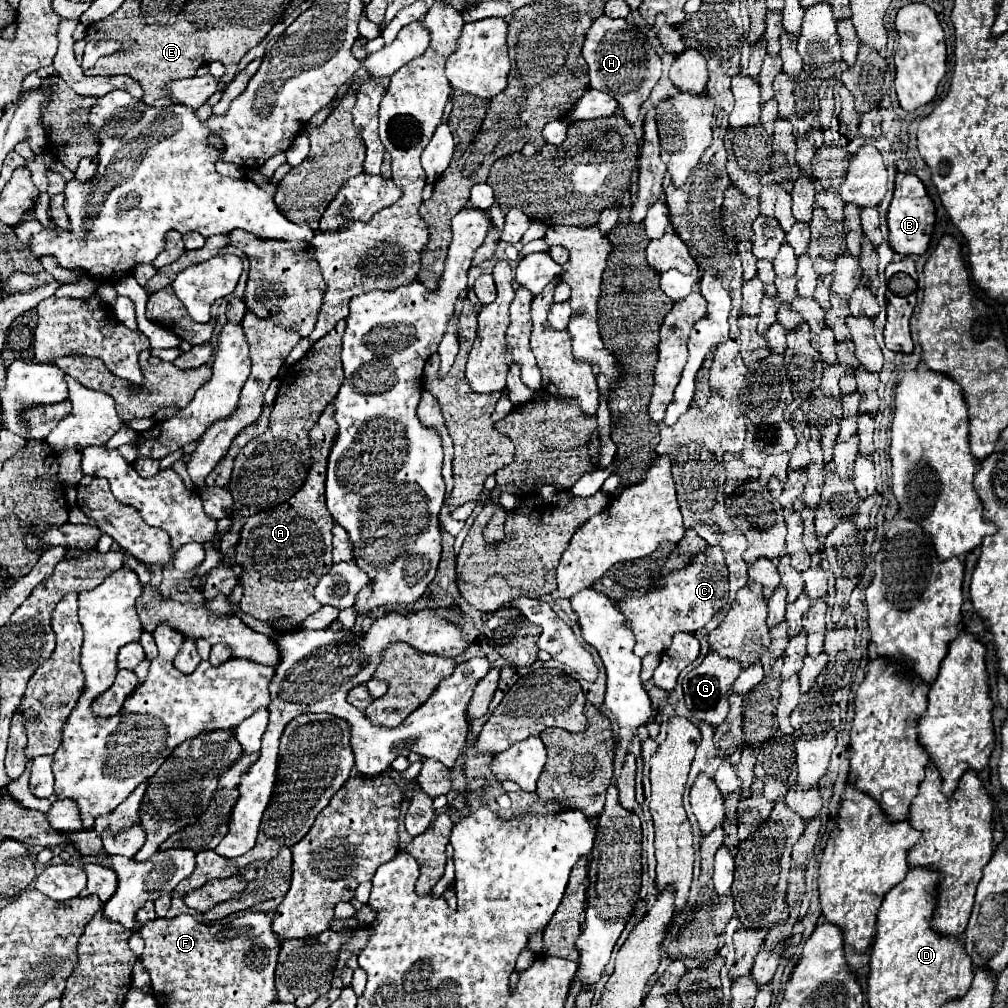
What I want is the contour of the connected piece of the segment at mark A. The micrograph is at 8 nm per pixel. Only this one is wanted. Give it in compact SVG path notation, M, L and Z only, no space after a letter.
M329 404L309 432L313 466L303 488L291 500L273 508L267 516L249 516L241 530L241 540L235 548L237 562L243 566L239 576L239 582L243 584L241 610L261 622L289 618L293 624L301 624L301 620L321 608L313 596L313 588L333 566L331 530L335 520L325 508L327 458L329 448L333 446L333 436L337 436L333 412L335 408Z

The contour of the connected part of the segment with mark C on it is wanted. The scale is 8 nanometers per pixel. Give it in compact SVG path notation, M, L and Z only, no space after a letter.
M707 546L693 558L691 564L663 576L653 592L647 592L643 598L629 598L617 604L635 634L635 654L643 658L649 652L665 652L671 646L675 632L693 634L701 630L713 614L727 604L727 598L729 584L723 550L721 546Z

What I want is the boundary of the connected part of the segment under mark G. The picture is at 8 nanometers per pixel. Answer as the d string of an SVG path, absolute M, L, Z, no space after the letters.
M709 652L703 660L701 666L693 668L685 680L683 680L683 692L685 692L685 702L687 708L691 710L691 714L701 720L707 722L711 726L719 726L729 712L729 694L733 688L733 682L737 680L737 676L741 674L741 662L733 660L733 658L723 658L717 652Z

